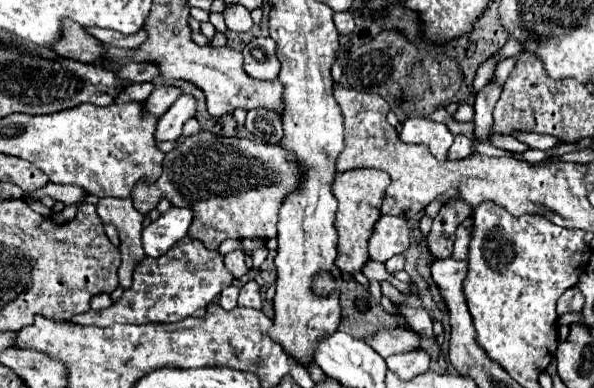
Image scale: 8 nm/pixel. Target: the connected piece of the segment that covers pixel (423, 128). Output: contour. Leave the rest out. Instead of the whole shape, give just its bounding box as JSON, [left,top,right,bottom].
[399,117,453,161]

